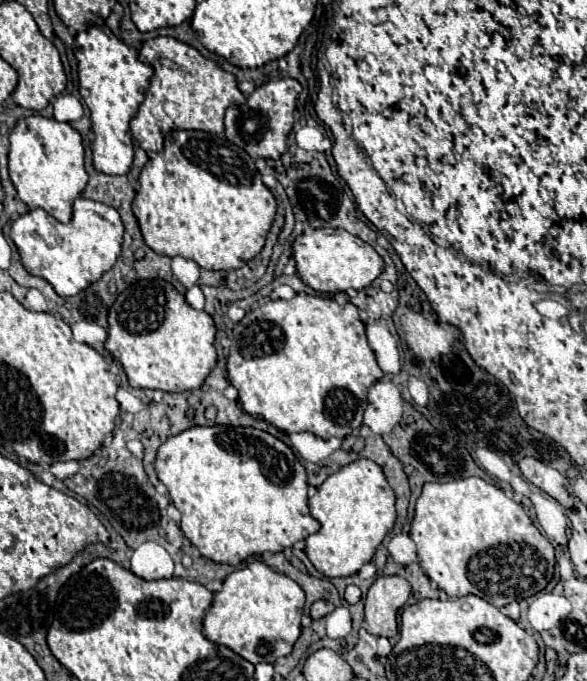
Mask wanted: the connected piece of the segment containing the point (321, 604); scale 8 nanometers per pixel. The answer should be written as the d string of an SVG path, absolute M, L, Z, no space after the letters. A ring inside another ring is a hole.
M319 599L319 601L315 601L315 603L311 605L311 617L313 617L313 619L323 619L323 617L329 615L333 609L335 609L333 603Z

